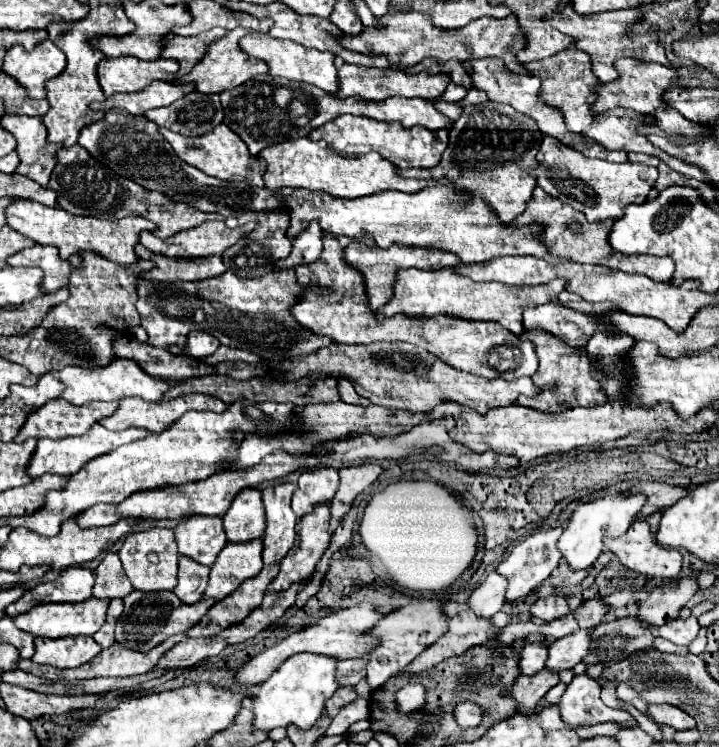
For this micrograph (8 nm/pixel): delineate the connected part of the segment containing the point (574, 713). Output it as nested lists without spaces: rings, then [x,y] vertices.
[[[586,674],[574,676],[572,684],[566,688],[558,702],[560,716],[570,726],[592,726],[602,722],[616,722],[633,728],[638,726],[628,712],[612,710],[600,700],[600,686]]]

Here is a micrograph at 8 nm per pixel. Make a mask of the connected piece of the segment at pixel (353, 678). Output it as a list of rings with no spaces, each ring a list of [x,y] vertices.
[[[362,658],[344,660],[336,664],[338,686],[356,686],[362,678],[366,678],[366,662]]]

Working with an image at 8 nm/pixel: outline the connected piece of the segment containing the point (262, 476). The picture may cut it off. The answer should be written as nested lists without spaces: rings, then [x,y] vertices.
[[[274,452],[266,458],[262,458],[260,464],[252,466],[252,468],[242,468],[242,470],[226,470],[220,474],[214,474],[206,480],[200,482],[190,482],[190,484],[182,484],[182,486],[168,486],[164,490],[146,490],[146,492],[136,492],[134,496],[128,496],[124,502],[120,504],[98,504],[88,508],[86,512],[78,514],[76,520],[82,528],[94,528],[94,526],[110,526],[116,524],[120,520],[128,520],[128,518],[144,518],[144,520],[176,520],[176,518],[186,518],[186,516],[222,516],[234,496],[244,490],[244,488],[252,488],[260,482],[268,482],[268,480],[278,480],[288,476],[290,472],[300,468],[300,460],[284,454],[284,452]]]

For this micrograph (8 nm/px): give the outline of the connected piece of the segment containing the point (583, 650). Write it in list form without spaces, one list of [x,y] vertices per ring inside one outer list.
[[[578,630],[570,636],[554,640],[548,646],[546,668],[556,674],[560,674],[562,670],[572,670],[588,654],[588,644],[590,644],[590,630]]]

